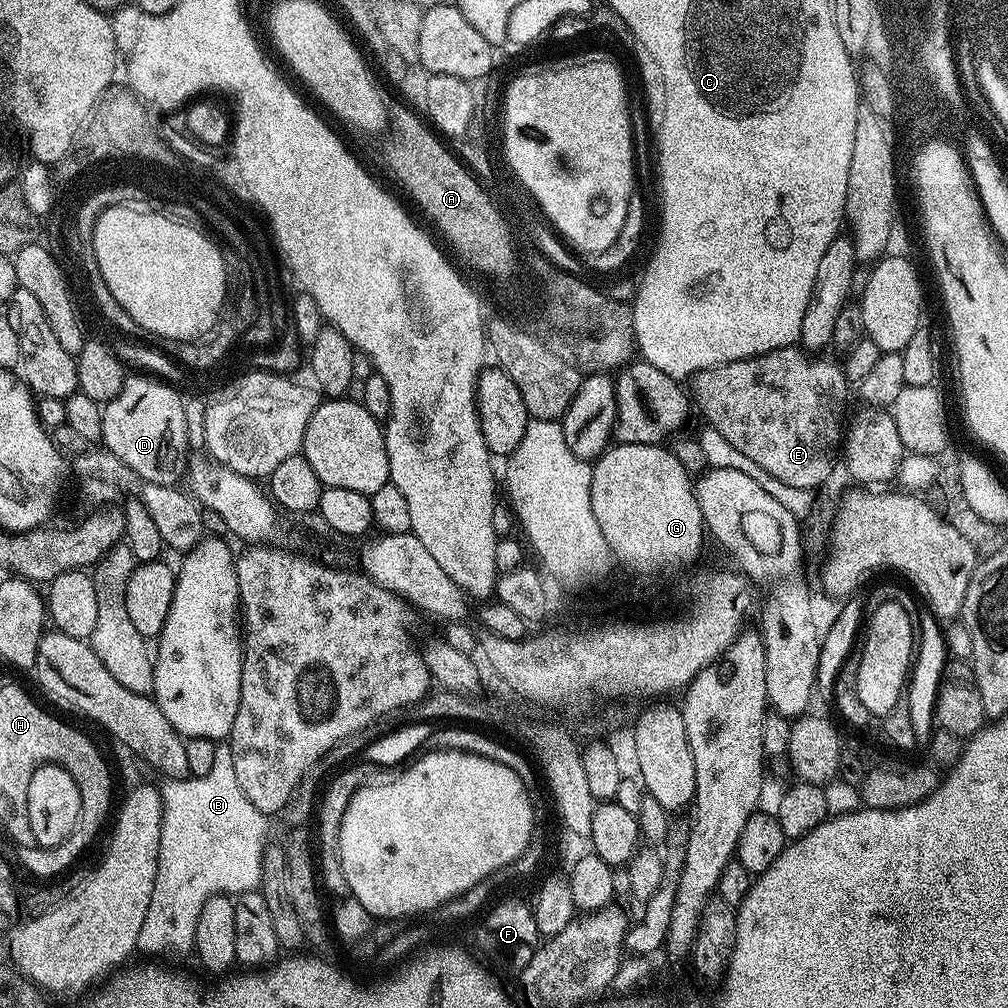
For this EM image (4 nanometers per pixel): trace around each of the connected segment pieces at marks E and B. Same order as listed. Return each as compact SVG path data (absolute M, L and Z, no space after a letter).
M793 346L719 364L717 368L707 368L691 377L690 396L695 407L697 404L701 414L708 419L705 420L707 427L718 430L718 434L722 434L722 438L726 438L734 450L758 462L766 474L774 474L774 478L786 482L786 486L816 490L819 484L827 482L836 460L838 464L842 429L845 427L844 403L848 400L850 389L843 367L832 360L820 359L824 358L809 354L803 347Z
M228 742L217 743L214 767L210 774L168 778L163 783L159 785L164 809L162 834L158 842L158 870L154 878L154 894L150 894L150 910L146 910L146 918L142 918L142 930L138 930L136 946L148 958L169 956L176 960L179 956L193 955L196 946L194 930L198 926L198 913L206 903L206 898L259 889L269 817L257 810L246 794L242 794L242 786L238 786L238 778L234 774L232 746Z

